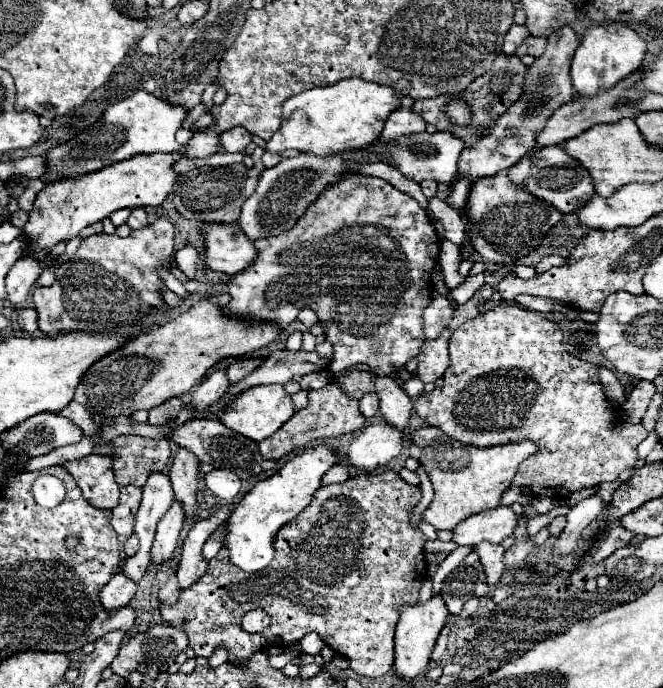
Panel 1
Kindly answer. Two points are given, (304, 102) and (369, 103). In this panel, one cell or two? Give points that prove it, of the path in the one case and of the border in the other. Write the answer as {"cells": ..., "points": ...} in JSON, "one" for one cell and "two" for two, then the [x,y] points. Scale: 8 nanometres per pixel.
{"cells":"one","points":[[309,97],[334,104],[369,104]]}

